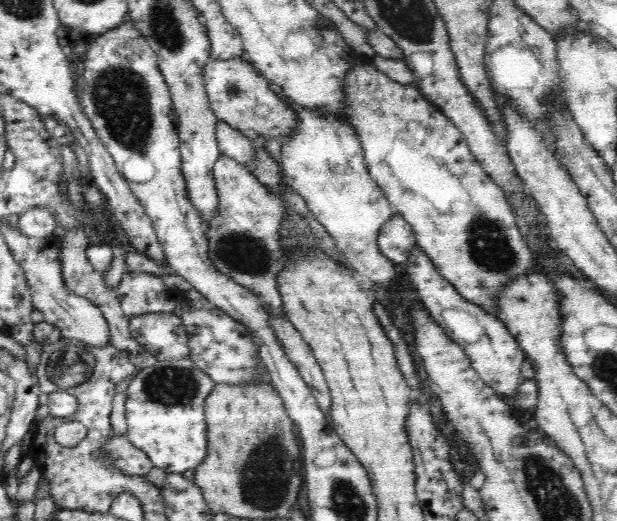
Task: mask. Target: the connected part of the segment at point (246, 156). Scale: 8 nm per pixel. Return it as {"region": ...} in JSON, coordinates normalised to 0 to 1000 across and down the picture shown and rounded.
{"region":[[[357,232],[352,240],[352,269],[357,296],[402,322],[412,311],[412,278],[399,257]]]}

